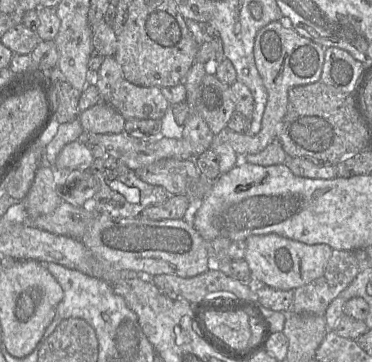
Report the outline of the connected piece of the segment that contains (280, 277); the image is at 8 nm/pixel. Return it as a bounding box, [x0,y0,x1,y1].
[244,233,333,291]

